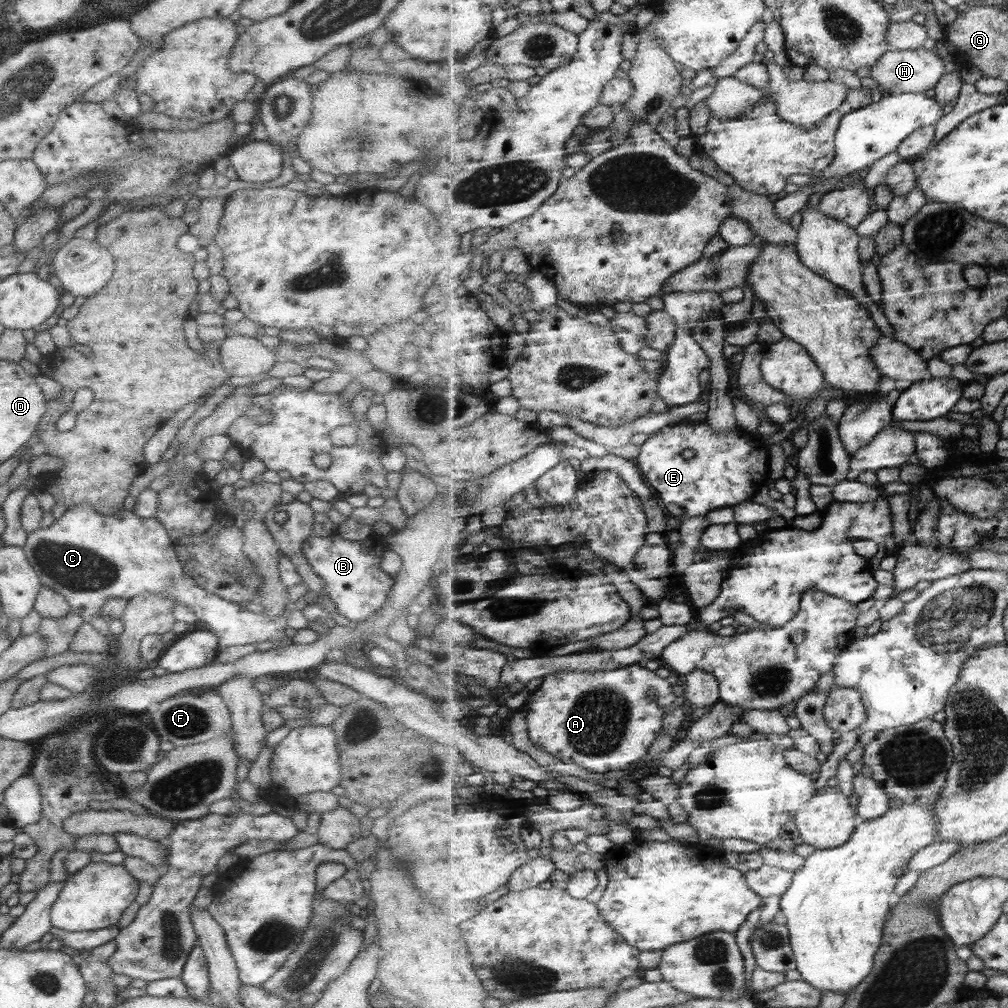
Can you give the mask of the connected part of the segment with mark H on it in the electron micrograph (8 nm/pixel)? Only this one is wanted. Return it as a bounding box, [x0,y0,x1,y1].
[870,47,945,95]

